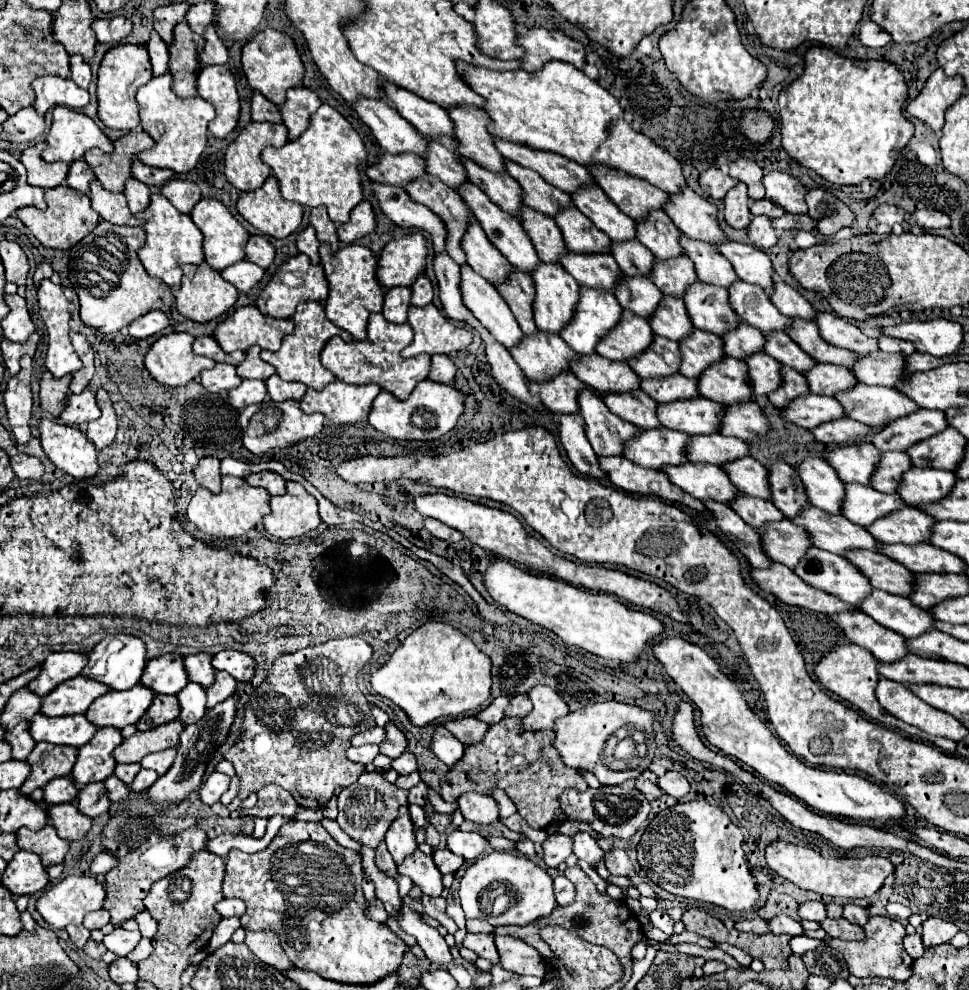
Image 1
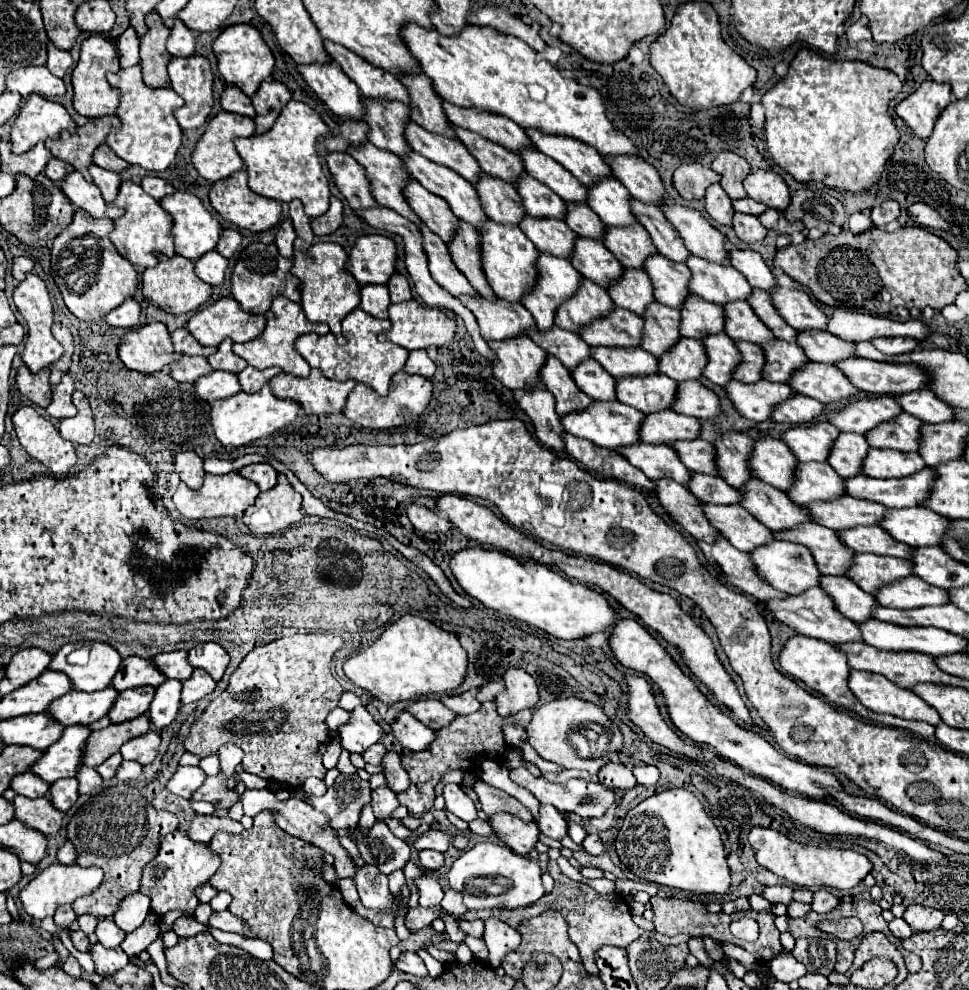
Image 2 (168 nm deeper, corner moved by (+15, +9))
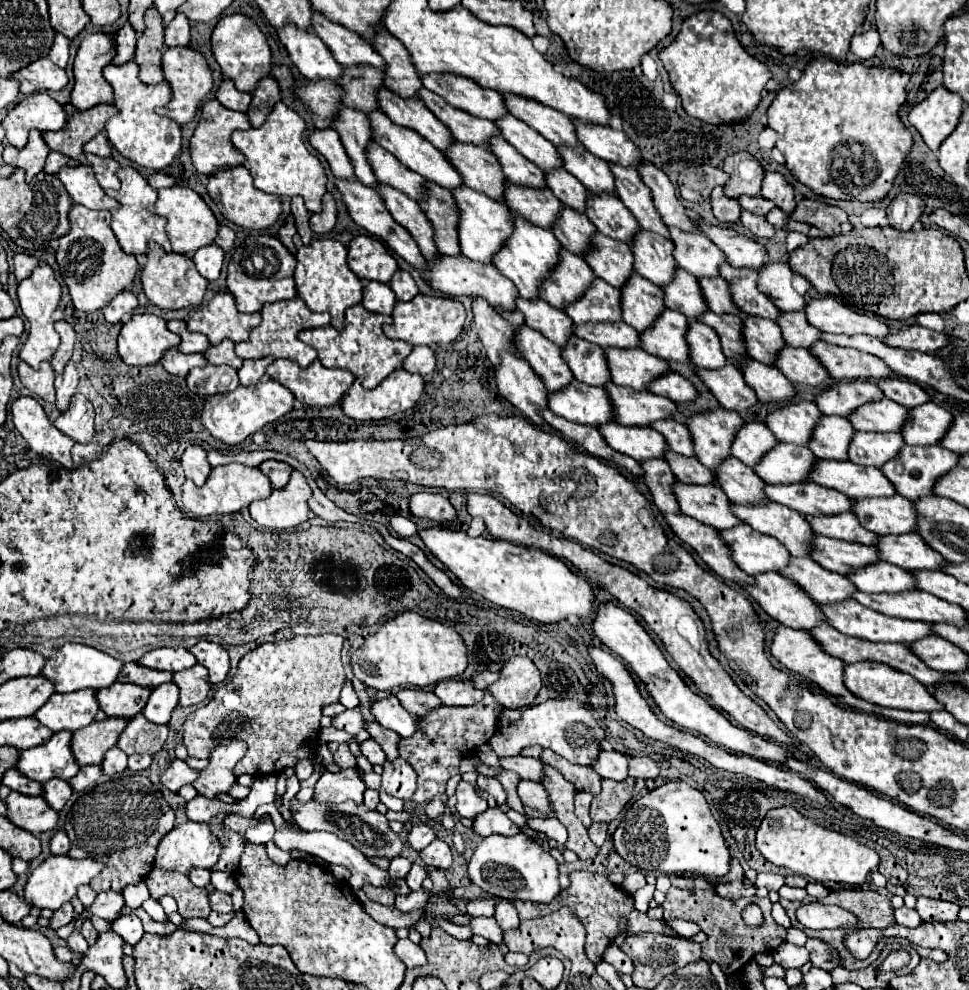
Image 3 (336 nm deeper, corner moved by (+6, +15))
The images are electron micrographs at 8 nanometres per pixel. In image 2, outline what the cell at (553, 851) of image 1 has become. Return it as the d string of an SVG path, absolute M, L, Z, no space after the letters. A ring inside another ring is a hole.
M497 813L491 817L491 827L497 833L499 839L503 839L515 853L527 855L535 849L539 843L541 829L535 821L525 823L523 819L509 815L509 813Z

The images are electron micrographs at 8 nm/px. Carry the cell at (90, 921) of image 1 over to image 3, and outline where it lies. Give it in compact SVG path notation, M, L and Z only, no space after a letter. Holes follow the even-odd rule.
M64 905L62 909L54 911L54 915L52 915L52 919L50 919L50 929L56 931L56 929L68 925L72 919L74 919L74 909L72 909L72 905Z

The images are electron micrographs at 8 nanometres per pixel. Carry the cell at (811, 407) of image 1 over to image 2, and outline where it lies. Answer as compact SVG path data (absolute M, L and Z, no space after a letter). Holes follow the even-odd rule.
M765 379L761 383L751 383L751 385L745 385L741 381L733 381L725 389L727 389L727 395L731 397L735 409L743 417L753 419L753 421L771 419L771 413L777 405L799 395L787 383L771 383Z

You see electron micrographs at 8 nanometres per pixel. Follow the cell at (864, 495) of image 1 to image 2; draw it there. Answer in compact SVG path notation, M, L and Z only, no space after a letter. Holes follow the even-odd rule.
M801 463L801 481L793 491L787 491L795 503L807 505L813 501L837 501L847 495L845 479L833 471L829 463Z

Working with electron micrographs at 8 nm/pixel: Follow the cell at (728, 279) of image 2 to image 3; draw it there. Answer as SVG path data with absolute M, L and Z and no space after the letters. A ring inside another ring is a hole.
M668 227L670 241L674 243L676 263L694 277L716 277L718 265L726 261L722 251L700 231L686 233L678 227Z

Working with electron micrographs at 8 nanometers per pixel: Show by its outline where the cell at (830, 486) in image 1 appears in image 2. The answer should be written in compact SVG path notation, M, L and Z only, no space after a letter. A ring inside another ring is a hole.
M765 437L755 443L755 451L751 459L753 477L781 491L789 491L791 485L795 485L797 463L799 463L797 457L783 441Z

